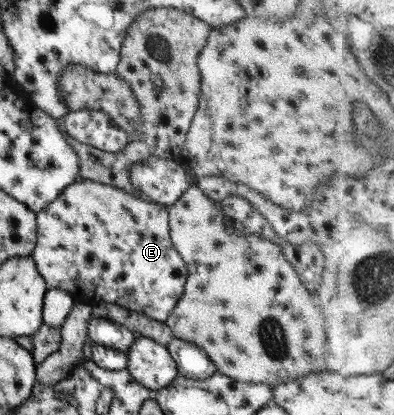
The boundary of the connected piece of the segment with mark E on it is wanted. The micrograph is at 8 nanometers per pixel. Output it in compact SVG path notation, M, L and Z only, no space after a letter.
M77 179L34 215L36 243L30 255L47 287L67 292L74 303L92 307L110 302L156 321L167 318L183 292L187 271L170 241L166 207L120 188Z

